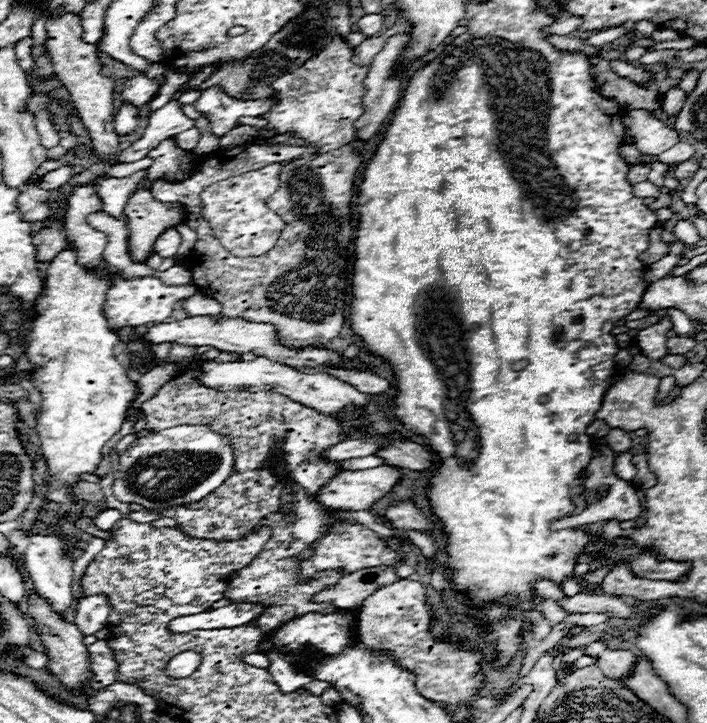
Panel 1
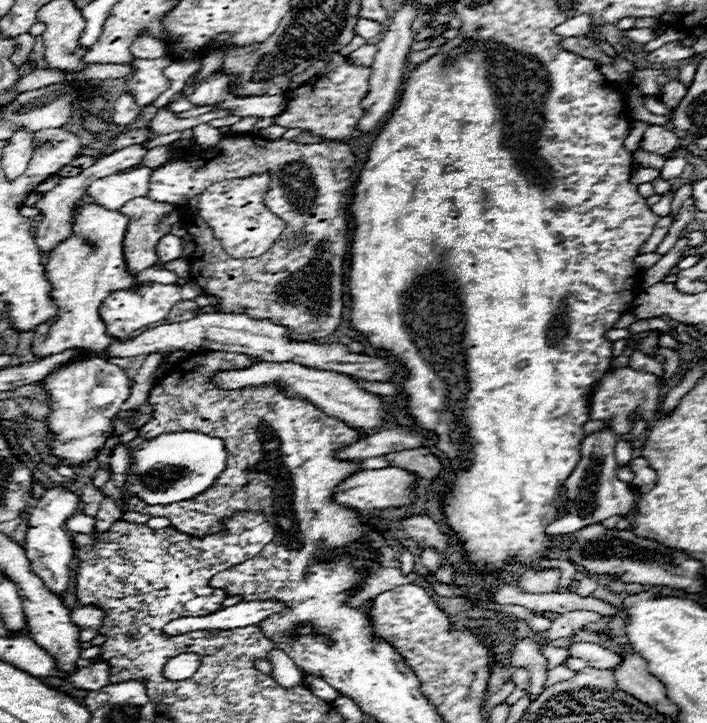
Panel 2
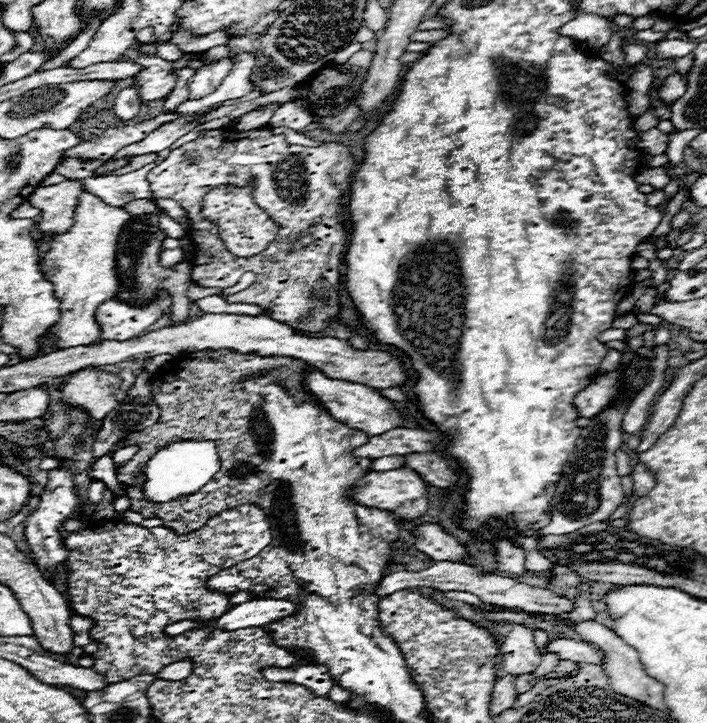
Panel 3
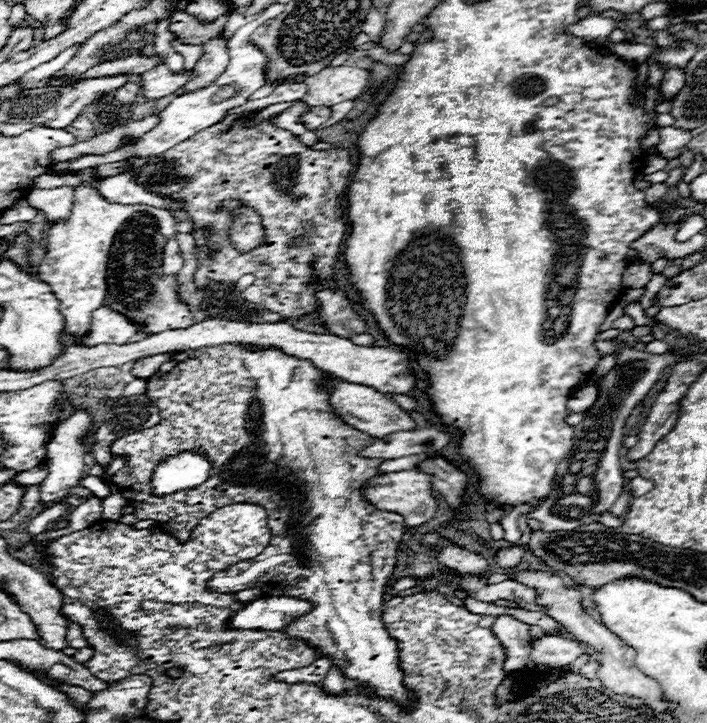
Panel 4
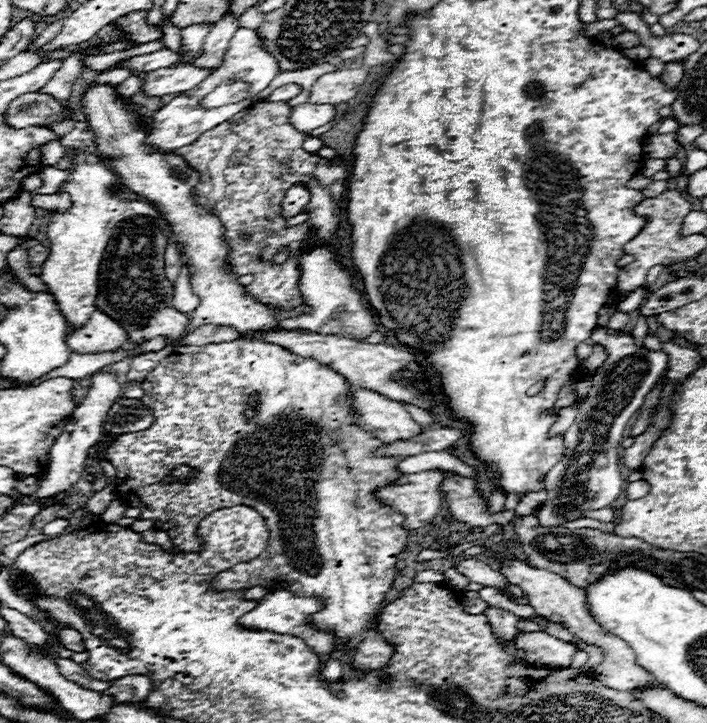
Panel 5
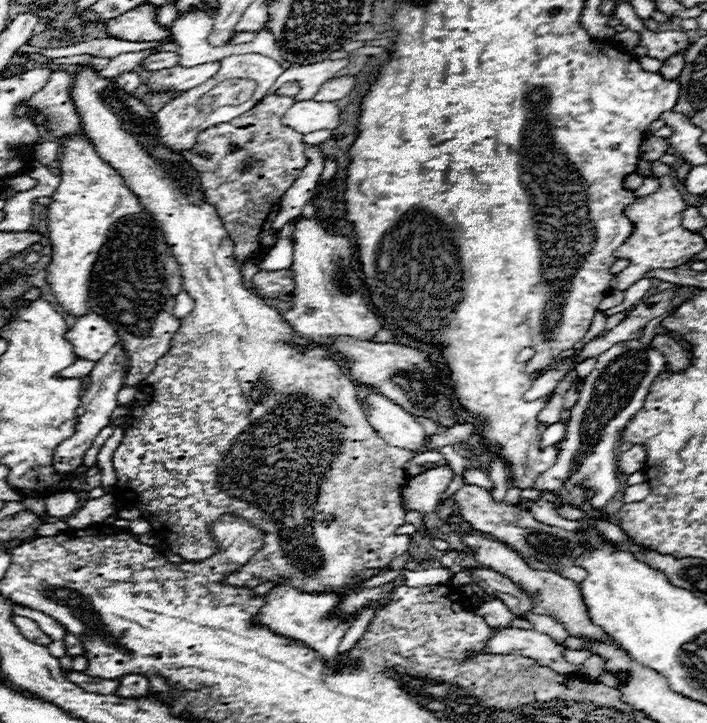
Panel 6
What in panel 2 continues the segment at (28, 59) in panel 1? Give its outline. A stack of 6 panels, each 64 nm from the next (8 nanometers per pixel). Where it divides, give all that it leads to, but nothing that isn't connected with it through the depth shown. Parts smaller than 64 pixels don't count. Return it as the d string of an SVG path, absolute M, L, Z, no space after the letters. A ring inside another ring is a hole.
M24 34L24 36L18 36L16 38L16 52L12 54L12 62L18 66L18 64L24 64L28 60L28 54L32 52L34 48L34 38L30 34Z

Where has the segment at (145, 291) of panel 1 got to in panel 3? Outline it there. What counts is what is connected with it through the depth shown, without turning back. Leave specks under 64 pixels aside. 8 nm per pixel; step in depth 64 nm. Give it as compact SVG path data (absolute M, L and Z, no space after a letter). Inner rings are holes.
M190 284L190 288L188 288L188 298L194 302L194 300L200 300L200 298L204 298L204 296L210 296L210 294L218 294L220 296L220 290L212 290L212 288L202 288L202 286L198 286L198 284ZM158 290L156 298L148 306L110 298L96 310L96 320L102 328L104 340L130 340L158 322L170 310L170 306L172 298L166 290Z

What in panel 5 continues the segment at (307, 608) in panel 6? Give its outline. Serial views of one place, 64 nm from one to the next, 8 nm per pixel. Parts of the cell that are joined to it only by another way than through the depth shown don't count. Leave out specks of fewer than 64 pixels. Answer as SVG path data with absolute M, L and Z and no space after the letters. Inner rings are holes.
M276 590L276 592L270 592L266 594L258 606L250 612L246 612L238 624L244 626L244 628L258 628L258 630L270 630L270 632L280 632L280 634L292 634L292 636L298 636L302 638L314 652L322 654L322 656L328 656L328 664L322 672L324 676L324 682L342 682L342 680L348 680L348 678L342 678L342 662L334 660L332 658L332 652L334 652L334 640L332 640L332 634L328 632L316 632L312 630L310 626L306 626L306 620L310 614L318 612L322 608L322 602L318 598L302 598L302 596L292 596L288 590Z

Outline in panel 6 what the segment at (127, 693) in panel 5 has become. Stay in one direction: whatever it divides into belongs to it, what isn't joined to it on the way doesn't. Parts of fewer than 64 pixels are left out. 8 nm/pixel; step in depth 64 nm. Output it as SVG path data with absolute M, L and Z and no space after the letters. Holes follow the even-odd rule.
M122 676L116 696L120 698L140 698L146 696L150 690L146 676Z

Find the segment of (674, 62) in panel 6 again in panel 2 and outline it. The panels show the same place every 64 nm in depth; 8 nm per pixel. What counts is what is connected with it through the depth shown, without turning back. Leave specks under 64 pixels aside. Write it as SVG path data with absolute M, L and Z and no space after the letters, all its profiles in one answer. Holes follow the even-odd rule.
M670 82L660 92L660 100L668 110L674 110L678 106L678 102L682 102L684 96L686 96L686 86L680 82Z

